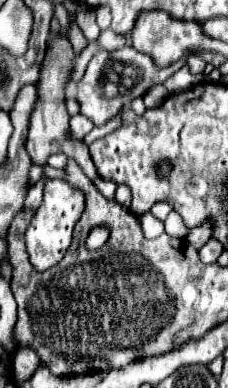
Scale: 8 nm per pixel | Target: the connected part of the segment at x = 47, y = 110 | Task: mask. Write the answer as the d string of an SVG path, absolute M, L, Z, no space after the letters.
M53 36L51 42L49 42L49 48L47 48L47 54L45 54L45 62L43 62L43 72L41 72L41 80L37 84L39 88L39 102L31 114L31 126L29 126L29 136L27 136L27 154L31 156L33 164L37 166L43 166L45 160L55 154L55 152L65 152L67 158L73 158L81 170L85 172L85 176L95 184L95 188L99 188L99 192L105 196L105 198L113 198L115 196L115 184L109 182L109 180L103 180L95 166L93 166L93 160L89 156L89 148L81 142L81 140L71 140L67 138L67 128L69 128L69 114L65 110L65 86L67 86L67 80L69 80L69 72L71 72L71 66L75 62L75 56L71 52L71 44L67 40L67 36Z

